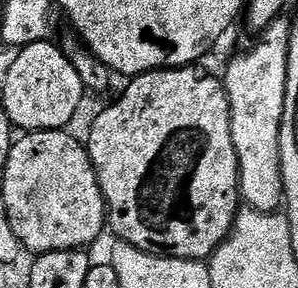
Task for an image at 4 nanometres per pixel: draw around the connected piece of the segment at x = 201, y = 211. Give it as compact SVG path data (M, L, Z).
M182 67L179 69L153 69L150 73L138 73L125 89L125 94L114 105L109 105L93 121L93 130L89 133L87 148L89 158L97 168L97 178L101 190L105 192L107 204L107 225L113 233L126 245L134 245L145 253L155 253L162 257L187 259L188 261L208 262L218 247L228 239L233 232L238 213L243 209L241 194L241 159L237 154L237 144L233 138L233 108L229 105L229 92L220 76L208 73L201 67Z

